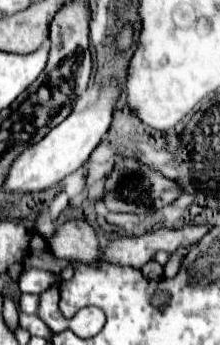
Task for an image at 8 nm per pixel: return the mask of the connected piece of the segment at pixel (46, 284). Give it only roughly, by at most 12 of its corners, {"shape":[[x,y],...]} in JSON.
{"shape":[[26,270],[18,282],[22,292],[42,294],[52,276],[42,270]]}

